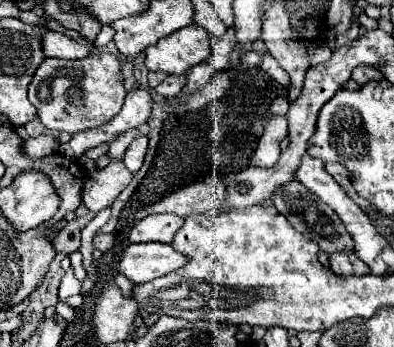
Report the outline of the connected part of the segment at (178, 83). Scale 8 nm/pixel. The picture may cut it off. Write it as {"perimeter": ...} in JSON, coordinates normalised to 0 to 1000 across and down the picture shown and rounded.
{"perimeter":[[[429,216],[404,251],[398,251],[398,268],[409,268],[414,280],[449,280],[454,262],[464,256],[470,245],[470,222],[464,216]]]}

